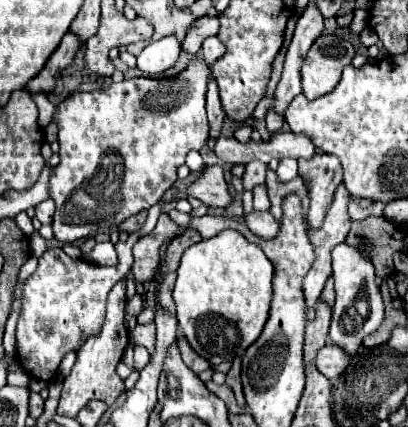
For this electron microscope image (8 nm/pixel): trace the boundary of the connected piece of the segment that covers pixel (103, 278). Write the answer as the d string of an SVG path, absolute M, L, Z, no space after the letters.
M156 204L149 209L148 219L138 231L130 233L126 241L116 243L118 265L114 267L94 267L82 259L74 261L62 249L50 249L38 259L38 269L24 281L22 309L16 325L18 363L30 377L50 381L58 373L62 357L68 351L78 351L88 335L100 331L106 313L106 295L132 269L132 247L154 229L161 214L158 207Z

